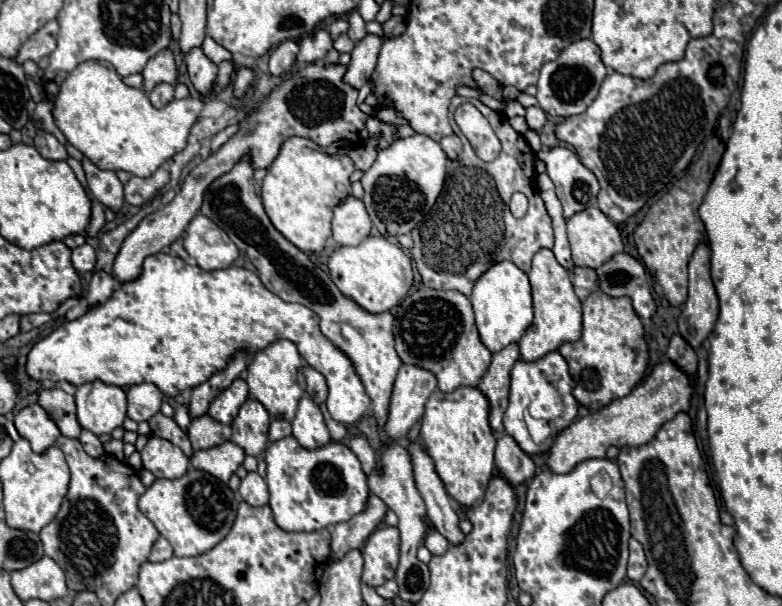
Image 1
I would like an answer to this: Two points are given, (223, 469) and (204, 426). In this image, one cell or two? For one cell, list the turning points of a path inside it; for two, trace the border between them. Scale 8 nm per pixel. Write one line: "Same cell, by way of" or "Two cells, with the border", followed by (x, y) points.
Two cells, with the border (195, 451), (207, 450), (208, 448), (219, 446), (220, 444), (222, 444), (222, 442), (227, 442), (228, 440), (230, 440)

